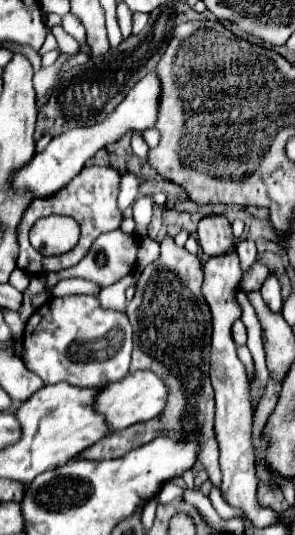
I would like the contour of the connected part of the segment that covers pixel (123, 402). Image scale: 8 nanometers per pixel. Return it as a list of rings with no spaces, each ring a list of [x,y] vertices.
[[[135,372],[131,376],[125,376],[121,382],[113,382],[113,386],[101,388],[93,400],[93,410],[105,418],[111,432],[117,432],[137,422],[155,418],[165,408],[165,402],[167,390],[165,384],[161,384],[161,378],[157,378],[153,372]]]

